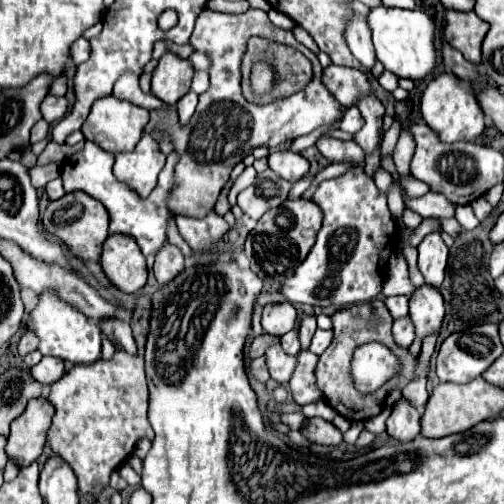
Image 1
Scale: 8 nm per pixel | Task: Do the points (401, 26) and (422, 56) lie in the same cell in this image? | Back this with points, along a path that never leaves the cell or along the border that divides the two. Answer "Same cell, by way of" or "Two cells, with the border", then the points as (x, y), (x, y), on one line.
Same cell, by way of (414, 39)

